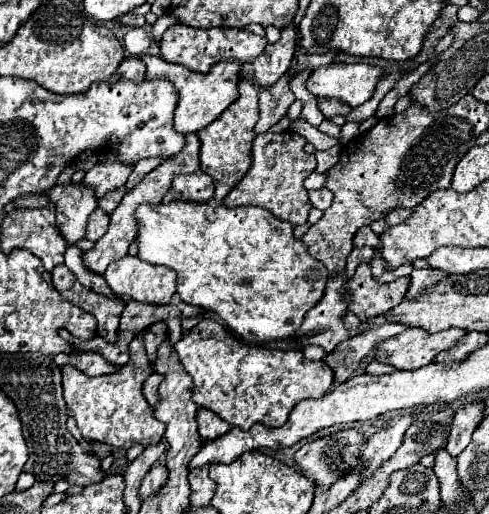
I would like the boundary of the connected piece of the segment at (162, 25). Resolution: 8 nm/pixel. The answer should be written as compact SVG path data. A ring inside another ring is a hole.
M161 16L161 18L157 18L157 22L155 22L153 28L151 28L151 34L153 34L153 38L155 38L157 44L161 42L163 32L165 32L171 24L175 24L175 18L173 18L173 16Z

